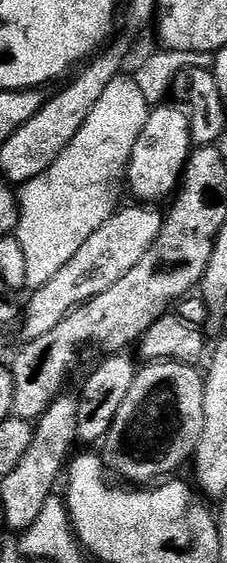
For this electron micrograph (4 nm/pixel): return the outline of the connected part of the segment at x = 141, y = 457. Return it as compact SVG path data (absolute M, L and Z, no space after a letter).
M154 361L145 364L139 370L134 379L134 383L130 387L130 391L126 394L126 399L122 399L122 407L118 407L118 415L114 415L114 423L110 427L108 436L102 442L104 448L103 456L106 458L106 468L109 474L115 475L116 473L121 482L135 483L140 487L152 487L157 483L163 482L165 479L171 478L184 464L193 460L198 443L202 439L202 427L204 426L204 377L202 376L199 368L191 365L183 365L181 361Z

